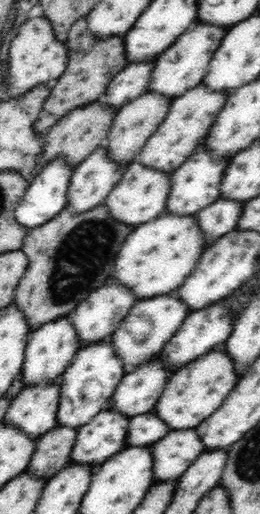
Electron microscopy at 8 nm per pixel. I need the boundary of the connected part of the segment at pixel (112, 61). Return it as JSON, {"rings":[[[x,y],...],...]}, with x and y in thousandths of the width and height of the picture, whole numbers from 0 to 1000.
{"rings":[[[323,33],[292,39],[269,53],[246,84],[258,88],[258,130],[231,152],[208,160],[165,216],[154,218],[150,233],[138,233],[135,249],[154,261],[173,261],[288,210],[331,208],[392,195],[427,156],[492,125],[485,86],[469,68],[362,76],[346,72],[338,45]]]}

